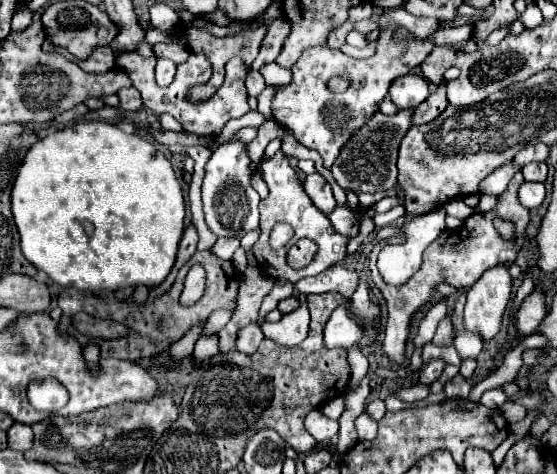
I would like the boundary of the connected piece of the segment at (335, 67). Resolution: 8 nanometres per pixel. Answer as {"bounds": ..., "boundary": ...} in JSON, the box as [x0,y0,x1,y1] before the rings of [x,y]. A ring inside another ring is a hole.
{"bounds":[273,23,433,169],"boundary":[[[395,23],[387,29],[381,31],[381,39],[377,43],[377,53],[371,59],[360,61],[353,57],[345,55],[339,49],[329,49],[329,47],[311,47],[307,51],[301,53],[301,57],[297,59],[297,63],[293,65],[293,81],[287,87],[279,87],[273,99],[273,119],[277,123],[281,123],[281,127],[287,127],[295,139],[299,143],[303,143],[309,149],[317,149],[319,155],[323,157],[323,165],[325,169],[329,169],[333,165],[333,161],[337,159],[343,143],[347,143],[347,139],[351,139],[351,135],[355,135],[355,131],[359,131],[359,127],[363,127],[363,123],[367,119],[371,119],[371,115],[375,115],[379,111],[379,103],[385,99],[389,85],[397,79],[403,77],[407,73],[411,73],[417,65],[421,65],[421,61],[425,59],[425,55],[431,51],[433,43],[395,43],[391,39],[395,31]],[[333,75],[347,75],[351,79],[351,87],[345,93],[331,93],[327,89],[327,81]]]}

